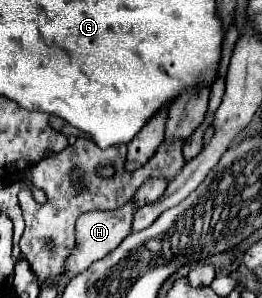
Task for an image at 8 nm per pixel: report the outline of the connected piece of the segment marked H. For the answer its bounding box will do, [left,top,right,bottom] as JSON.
[63,203,135,279]

